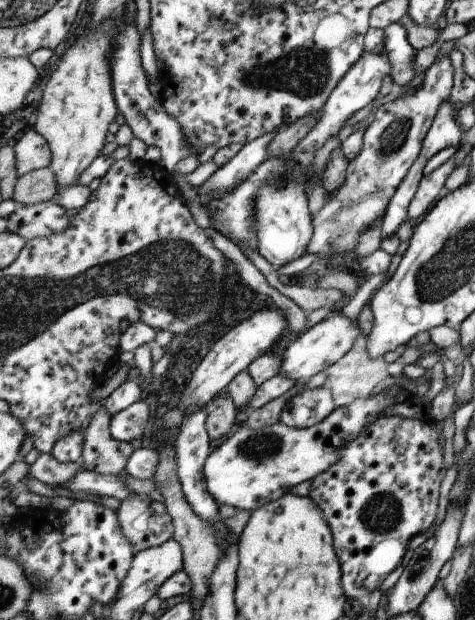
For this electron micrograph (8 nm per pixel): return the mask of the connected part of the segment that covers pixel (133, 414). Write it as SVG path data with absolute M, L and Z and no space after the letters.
M140 400L124 411L112 415L110 433L121 442L138 443L145 436L145 429L151 421L149 403Z

